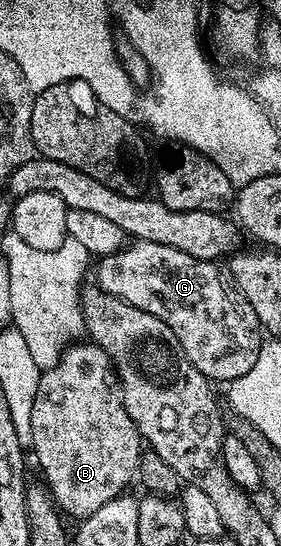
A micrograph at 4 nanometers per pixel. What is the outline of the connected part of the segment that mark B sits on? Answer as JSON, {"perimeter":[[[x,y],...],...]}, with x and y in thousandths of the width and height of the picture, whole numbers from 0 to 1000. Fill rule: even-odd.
{"perimeter":[[[260,626],[231,636],[192,670],[146,685],[135,720],[121,720],[107,826],[128,832],[142,863],[171,875],[164,890],[203,930],[231,945],[260,943],[270,954],[320,947],[399,912],[445,905],[441,890],[491,870],[488,855],[384,855],[391,841],[406,844],[441,815],[505,815],[505,799],[491,784],[463,782],[463,771],[441,764],[448,756],[399,745],[399,734],[377,734],[377,742],[349,734],[377,723],[363,698],[377,665],[402,665],[399,658],[349,630]],[[320,771],[342,786],[306,782]]]}

